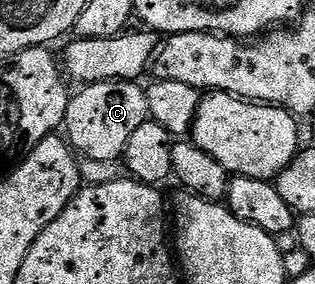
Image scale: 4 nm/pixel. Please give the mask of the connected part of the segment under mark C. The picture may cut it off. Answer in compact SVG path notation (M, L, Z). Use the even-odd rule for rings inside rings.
M105 80L75 91L66 111L64 136L75 153L87 160L117 161L125 153L128 138L150 119L146 88L132 80Z

